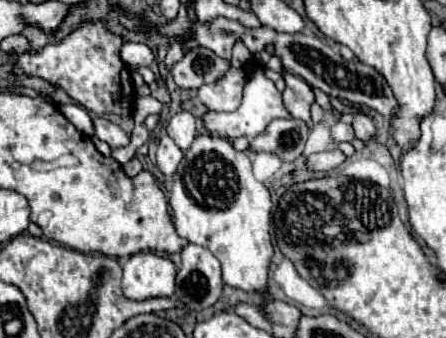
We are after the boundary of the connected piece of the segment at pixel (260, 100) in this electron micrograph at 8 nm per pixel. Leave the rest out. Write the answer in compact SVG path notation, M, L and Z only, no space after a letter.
M252 63L250 69L248 69L248 81L244 85L242 105L232 113L216 113L216 111L206 113L204 115L204 127L210 133L216 133L216 135L222 135L222 137L228 137L228 139L236 139L236 137L242 137L242 135L254 139L256 135L260 135L268 127L270 121L274 121L278 117L290 117L290 113L284 109L280 91L274 87L274 83L270 79L264 77L262 67Z

